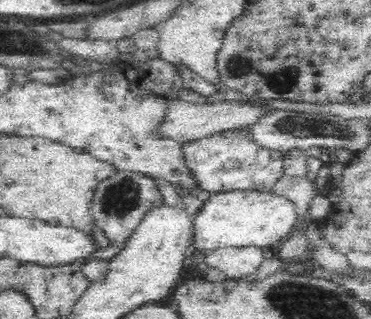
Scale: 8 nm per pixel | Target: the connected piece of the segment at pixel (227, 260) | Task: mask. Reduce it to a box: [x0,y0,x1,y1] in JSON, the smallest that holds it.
[204,246,265,278]

